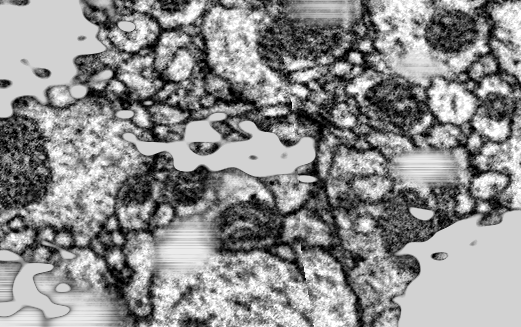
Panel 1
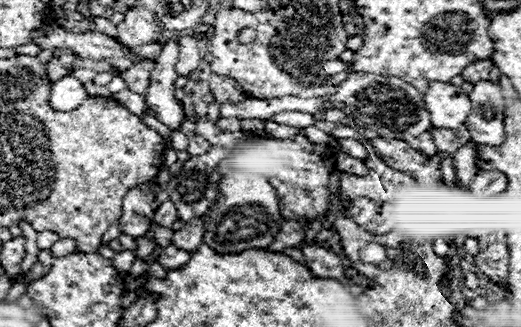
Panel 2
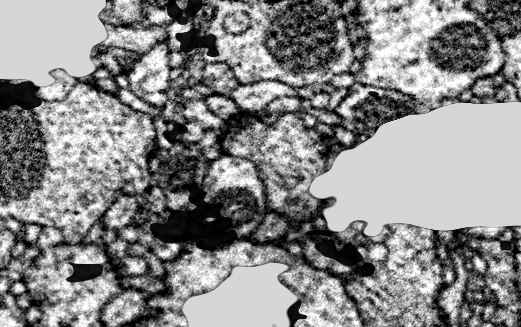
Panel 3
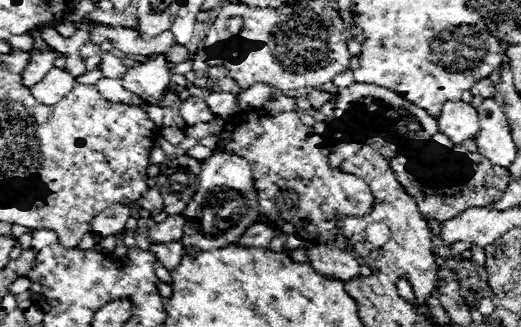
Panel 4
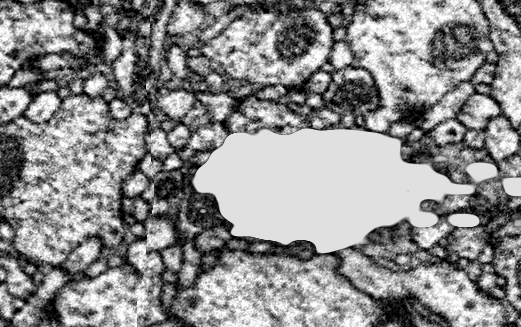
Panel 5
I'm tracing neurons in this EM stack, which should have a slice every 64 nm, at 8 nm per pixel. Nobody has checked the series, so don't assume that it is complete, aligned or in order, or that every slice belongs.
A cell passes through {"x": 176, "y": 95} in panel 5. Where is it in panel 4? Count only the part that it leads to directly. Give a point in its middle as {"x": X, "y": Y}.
{"x": 193, "y": 111}

